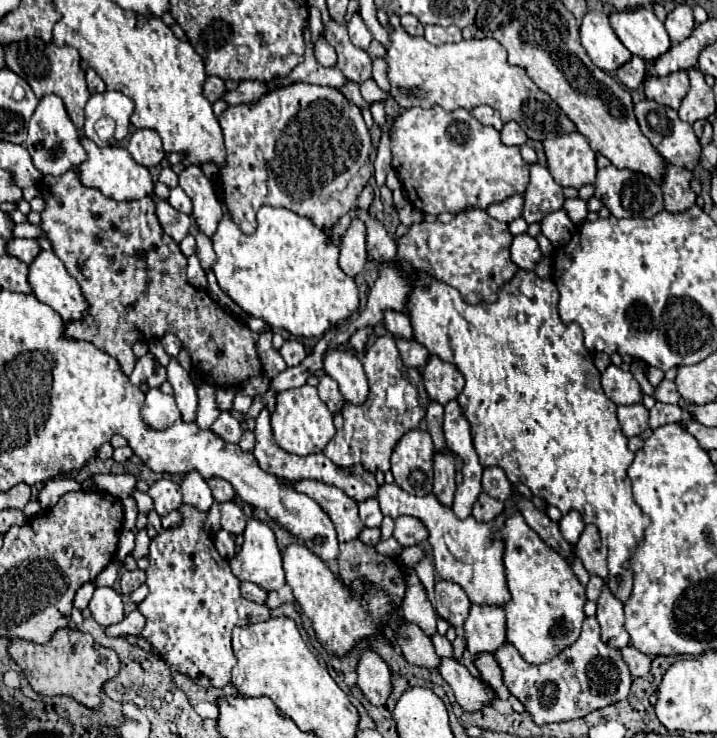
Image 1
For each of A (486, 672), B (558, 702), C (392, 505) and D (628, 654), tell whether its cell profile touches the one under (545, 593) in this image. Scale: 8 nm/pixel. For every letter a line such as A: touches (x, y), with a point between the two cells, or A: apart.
A: apart
B: touches (550, 659)
C: touches (503, 556)
D: apart

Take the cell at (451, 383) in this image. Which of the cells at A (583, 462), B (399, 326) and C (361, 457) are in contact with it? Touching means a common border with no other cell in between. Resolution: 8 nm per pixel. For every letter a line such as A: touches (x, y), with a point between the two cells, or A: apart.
A: touches (457, 369)
B: apart
C: touches (424, 386)

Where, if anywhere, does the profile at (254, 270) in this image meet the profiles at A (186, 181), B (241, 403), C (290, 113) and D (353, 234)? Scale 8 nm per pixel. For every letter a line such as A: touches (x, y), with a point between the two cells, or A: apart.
A: touches (218, 225)
B: apart
C: touches (274, 206)
D: touches (339, 264)

